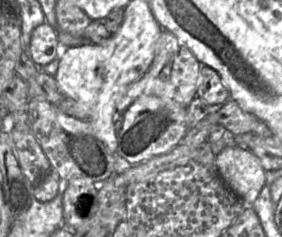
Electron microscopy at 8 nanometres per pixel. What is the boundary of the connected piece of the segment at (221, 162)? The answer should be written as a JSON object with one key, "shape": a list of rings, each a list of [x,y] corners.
{"shape":[[[229,144],[218,151],[215,167],[225,184],[245,203],[252,205],[265,184],[265,169],[246,147]]]}

